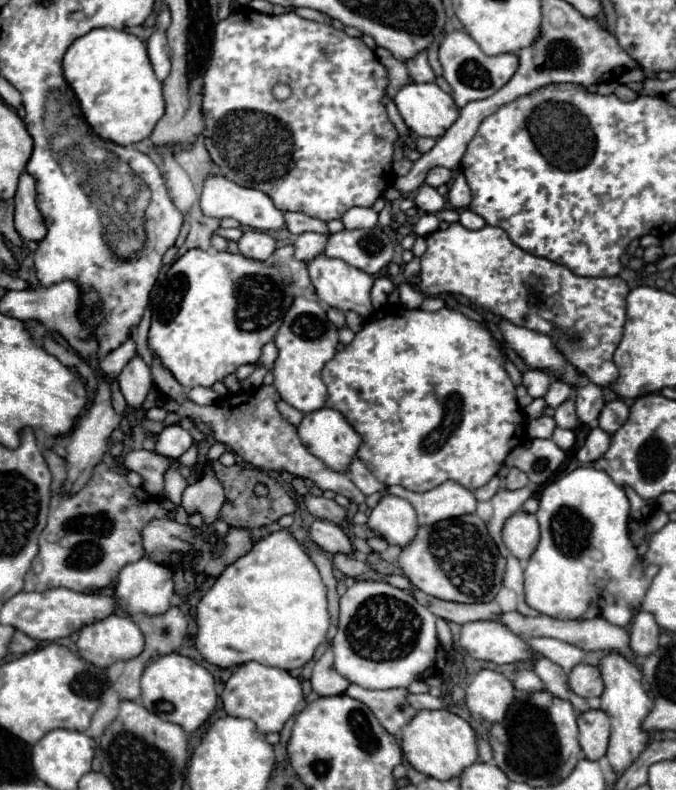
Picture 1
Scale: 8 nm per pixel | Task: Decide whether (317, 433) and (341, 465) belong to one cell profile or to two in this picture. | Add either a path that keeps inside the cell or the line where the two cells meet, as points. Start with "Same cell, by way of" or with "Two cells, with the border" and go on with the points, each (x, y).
Same cell, by way of (329, 448)

